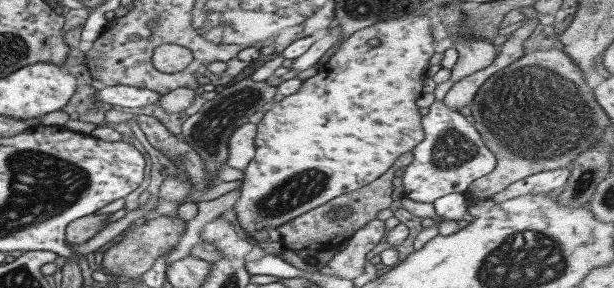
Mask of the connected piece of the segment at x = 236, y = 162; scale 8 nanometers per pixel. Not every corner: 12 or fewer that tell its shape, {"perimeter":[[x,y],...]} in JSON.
{"perimeter":[[246,122],[228,136],[230,167],[243,171],[254,156],[256,124]]}

